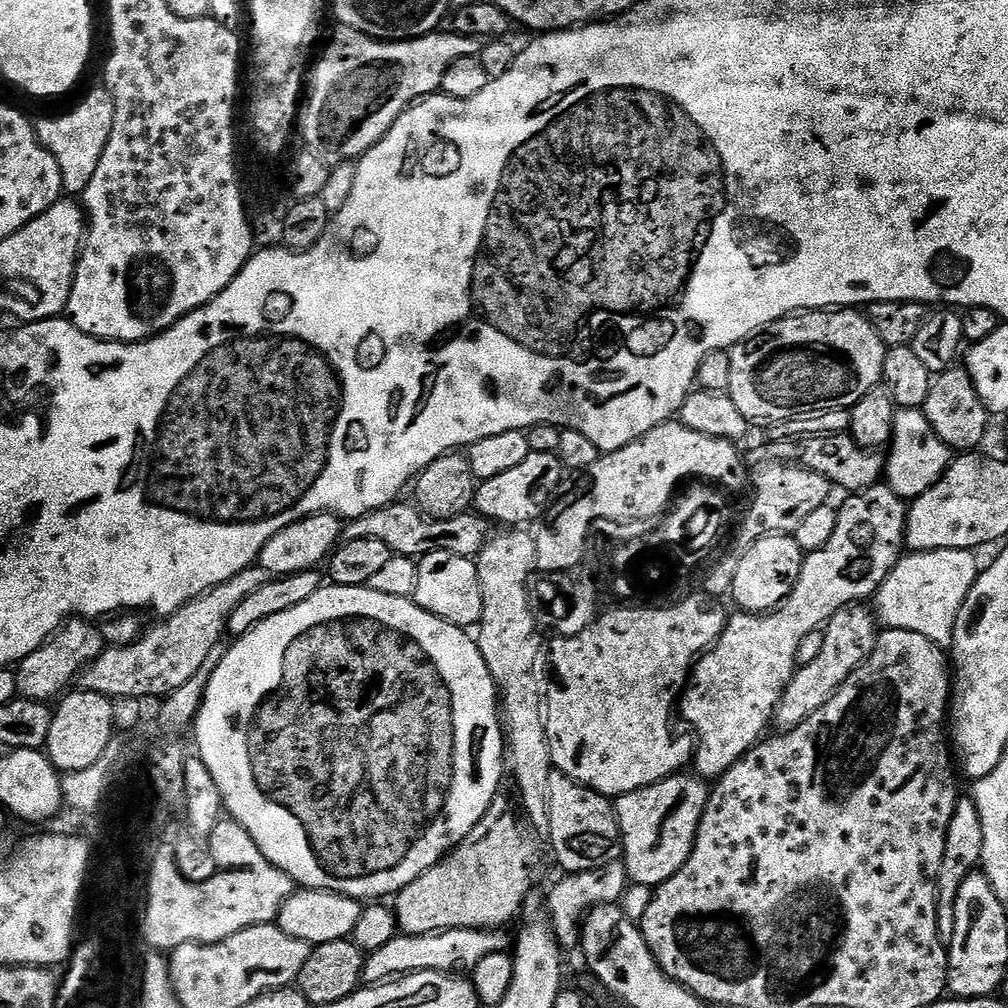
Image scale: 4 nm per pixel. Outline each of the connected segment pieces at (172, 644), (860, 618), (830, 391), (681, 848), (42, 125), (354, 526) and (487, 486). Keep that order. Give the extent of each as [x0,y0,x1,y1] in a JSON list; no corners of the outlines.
[[79,566,269,702],[775,606,877,730],[728,307,886,425],[614,775,710,886],[34,86,114,194],[343,502,489,558],[475,452,566,526]]

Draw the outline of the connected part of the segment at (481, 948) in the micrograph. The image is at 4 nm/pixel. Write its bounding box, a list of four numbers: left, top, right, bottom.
[363,928,510,986]

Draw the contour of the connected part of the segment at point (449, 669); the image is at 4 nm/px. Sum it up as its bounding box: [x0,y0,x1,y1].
[194,586,506,902]

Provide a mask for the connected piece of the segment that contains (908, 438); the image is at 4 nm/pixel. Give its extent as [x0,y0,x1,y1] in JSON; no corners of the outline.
[886,408,953,502]

